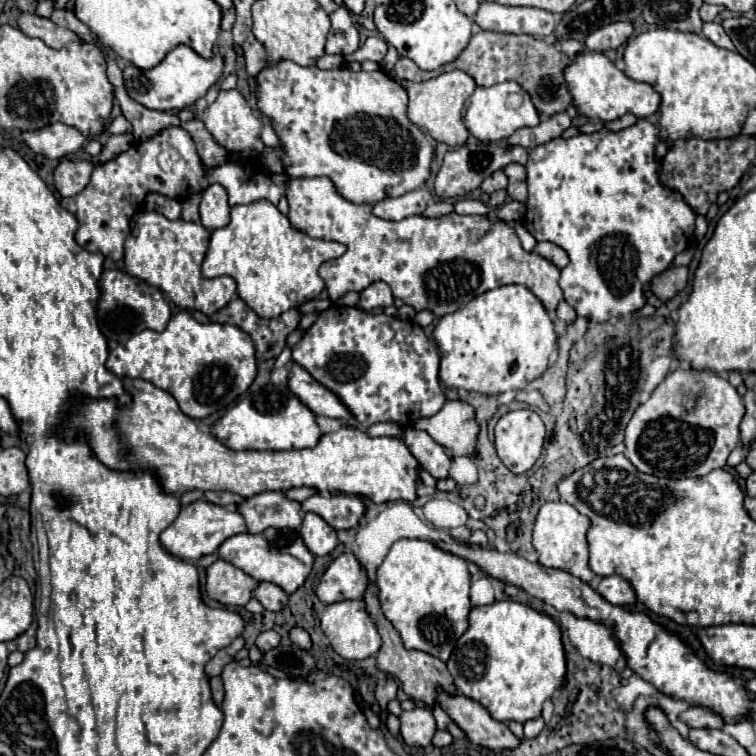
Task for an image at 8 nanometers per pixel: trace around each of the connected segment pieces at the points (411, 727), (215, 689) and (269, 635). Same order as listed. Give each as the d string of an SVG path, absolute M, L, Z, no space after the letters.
M413 708L399 716L401 736L407 746L429 746L435 734L435 718L429 708Z
M209 678L209 684L211 684L211 698L217 706L221 706L221 700L223 700L223 682L221 678Z
M267 630L267 632L261 632L259 636L257 636L257 646L259 646L259 650L261 652L267 652L267 650L271 650L271 648L275 648L277 644L279 644L279 634L275 632L275 630Z

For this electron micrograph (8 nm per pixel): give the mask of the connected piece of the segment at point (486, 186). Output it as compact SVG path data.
M497 170L495 174L491 174L491 176L487 176L487 178L483 180L481 190L487 192L487 194L493 194L493 192L505 188L505 186L507 186L507 176L503 174L503 170Z

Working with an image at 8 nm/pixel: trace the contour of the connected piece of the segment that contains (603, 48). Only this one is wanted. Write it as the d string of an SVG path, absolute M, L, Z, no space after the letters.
M615 22L611 26L605 26L593 34L587 36L585 48L591 52L607 52L617 50L633 32L633 26L629 22Z

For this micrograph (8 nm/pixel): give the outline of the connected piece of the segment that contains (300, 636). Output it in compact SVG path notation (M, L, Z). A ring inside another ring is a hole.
M293 626L293 628L289 630L289 638L291 638L293 646L297 646L297 648L301 648L301 650L311 650L311 636L309 636L309 632L305 632L303 628Z

